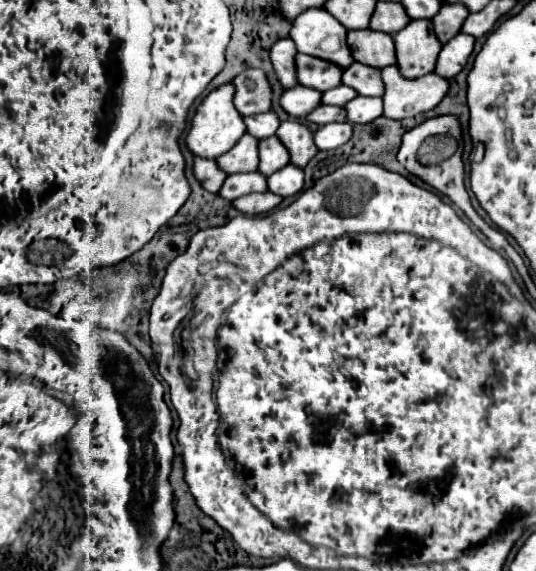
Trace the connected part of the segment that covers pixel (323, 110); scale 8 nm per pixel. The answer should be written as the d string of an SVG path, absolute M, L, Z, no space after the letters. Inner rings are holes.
M320 105L306 119L312 123L318 123L318 125L326 125L326 123L334 123L334 121L346 121L346 111L342 107L334 107L334 105Z

